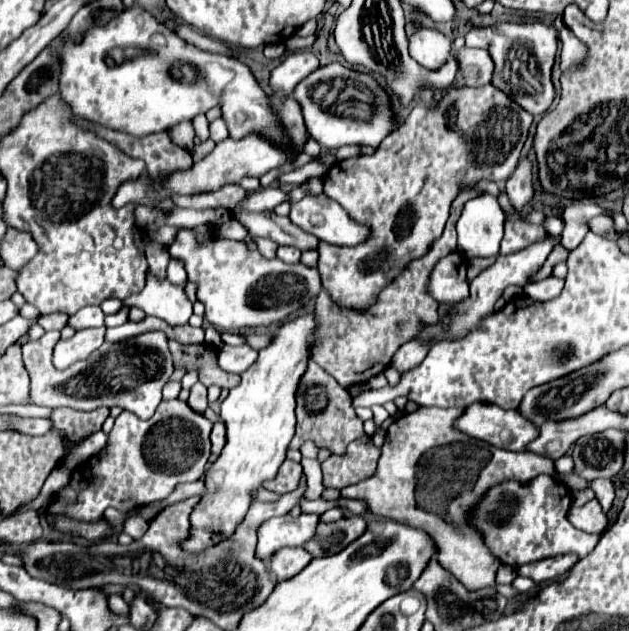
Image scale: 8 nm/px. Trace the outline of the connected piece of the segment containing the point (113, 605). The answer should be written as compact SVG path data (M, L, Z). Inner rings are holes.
M108 595L108 607L114 613L128 613L128 603L122 599L122 595Z

